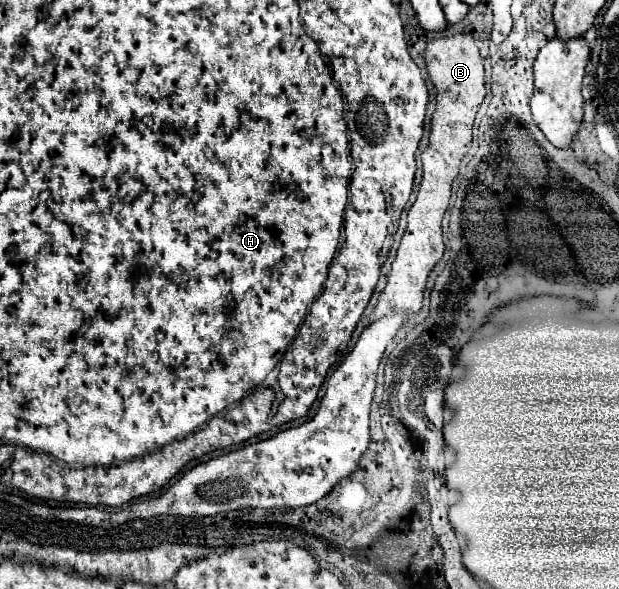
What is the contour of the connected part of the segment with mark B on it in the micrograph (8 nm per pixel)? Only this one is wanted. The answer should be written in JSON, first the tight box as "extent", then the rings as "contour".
{"extent":[369,34,485,324],"contour":[[[453,34],[431,40],[425,50],[425,64],[429,78],[437,90],[435,112],[431,118],[429,144],[421,154],[423,162],[423,180],[417,192],[415,204],[409,208],[407,230],[401,238],[397,256],[387,274],[387,286],[379,294],[377,306],[369,316],[373,324],[381,316],[393,312],[419,312],[423,290],[431,268],[441,260],[445,244],[441,238],[441,220],[451,198],[451,184],[459,172],[459,162],[471,146],[471,126],[477,114],[477,108],[485,96],[483,80],[483,58],[479,54],[477,42],[471,34]]]}

